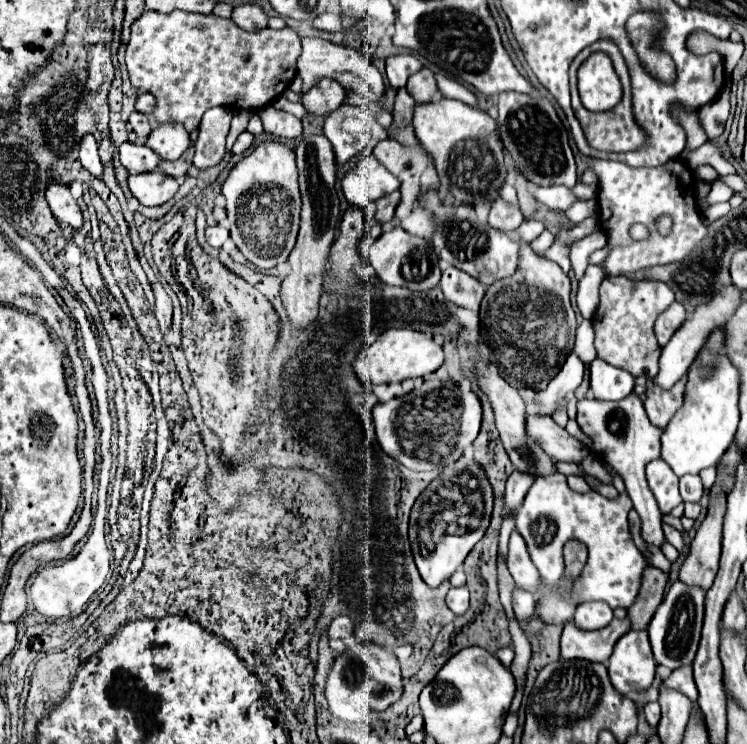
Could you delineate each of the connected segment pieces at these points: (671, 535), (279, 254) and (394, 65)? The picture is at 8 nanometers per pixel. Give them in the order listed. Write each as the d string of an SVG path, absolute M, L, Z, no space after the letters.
M662 524L662 528L664 528L664 536L666 536L666 540L668 540L676 550L682 550L682 548L684 548L682 534L680 534L676 528L672 528L670 524Z
M278 140L256 144L230 170L222 184L226 212L230 220L230 238L238 250L258 268L272 268L286 260L296 244L300 226L300 188L294 150Z
M398 54L398 56L386 58L386 74L388 74L390 86L394 86L394 88L406 86L408 76L418 72L420 68L422 68L420 60L414 58L412 54Z

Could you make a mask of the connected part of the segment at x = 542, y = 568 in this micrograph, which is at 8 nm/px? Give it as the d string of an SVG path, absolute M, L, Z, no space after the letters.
M552 474L552 476L546 476L546 478L534 480L534 484L530 486L522 506L516 512L516 530L524 538L524 542L528 546L528 554L530 554L534 566L538 568L542 580L548 582L548 584L556 584L560 580L560 576L564 572L562 548L568 540L578 540L588 548L588 564L584 566L580 580L574 584L574 602L542 602L536 608L536 614L540 618L544 618L546 622L552 622L552 624L562 624L564 620L572 620L574 608L580 602L604 600L612 608L618 608L618 606L628 608L636 600L636 594L638 594L638 588L640 588L640 576L642 576L642 570L646 568L646 562L644 562L642 552L634 546L634 540L632 540L632 534L630 534L628 513L632 508L632 501L626 492L619 493L613 499L606 498L598 492L578 494L578 492L568 488L564 474Z

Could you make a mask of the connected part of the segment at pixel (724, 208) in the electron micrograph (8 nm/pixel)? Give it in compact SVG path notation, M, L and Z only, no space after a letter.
M724 202L721 204L714 204L710 206L704 213L704 217L707 223L714 222L714 218L716 216L724 216L730 210L730 204L728 202Z

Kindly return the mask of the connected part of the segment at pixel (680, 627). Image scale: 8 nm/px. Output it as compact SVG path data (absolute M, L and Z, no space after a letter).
M674 582L662 600L660 608L656 610L652 624L648 626L652 652L658 664L668 666L670 670L680 668L684 664L692 664L698 642L700 642L700 630L702 630L702 618L704 618L704 592L694 586L686 586L682 582Z

